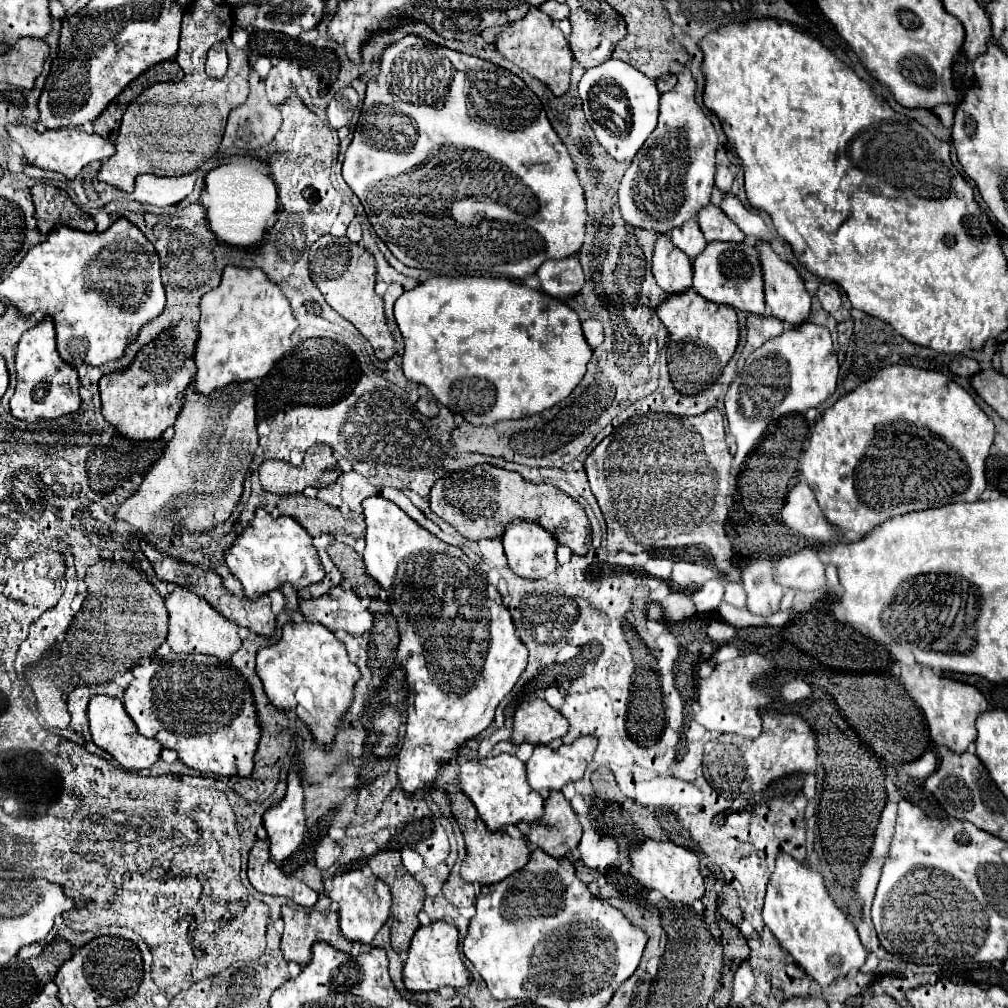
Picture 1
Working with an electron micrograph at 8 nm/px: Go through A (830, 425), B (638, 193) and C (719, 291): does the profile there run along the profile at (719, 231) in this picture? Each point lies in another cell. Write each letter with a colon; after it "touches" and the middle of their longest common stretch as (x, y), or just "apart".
A: apart
B: touches (701, 208)
C: touches (725, 241)

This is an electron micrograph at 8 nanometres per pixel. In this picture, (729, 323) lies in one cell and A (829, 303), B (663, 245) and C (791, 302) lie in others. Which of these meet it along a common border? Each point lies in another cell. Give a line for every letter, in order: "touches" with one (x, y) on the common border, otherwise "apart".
A: apart
B: touches (680, 292)
C: apart

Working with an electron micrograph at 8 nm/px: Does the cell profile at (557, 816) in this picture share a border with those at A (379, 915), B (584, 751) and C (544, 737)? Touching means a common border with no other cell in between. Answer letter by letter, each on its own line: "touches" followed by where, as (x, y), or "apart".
A: apart
B: touches (553, 790)
C: apart

